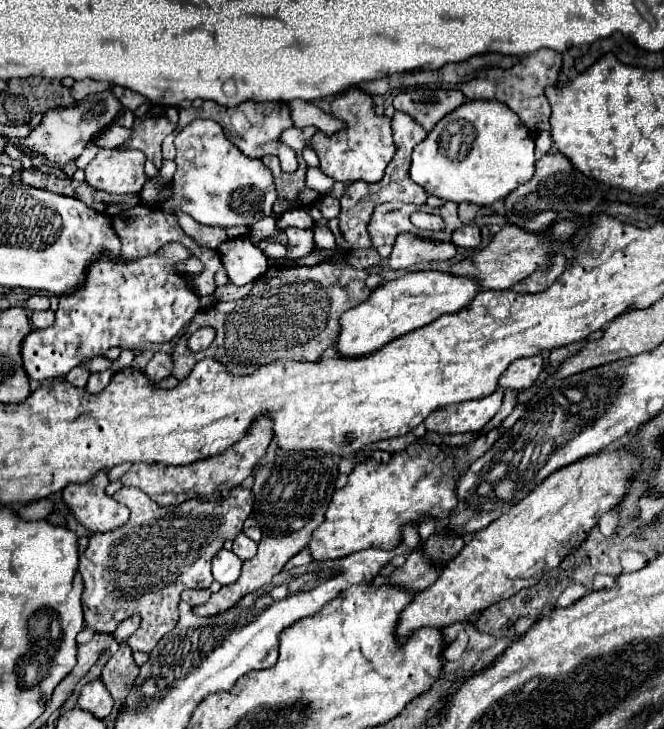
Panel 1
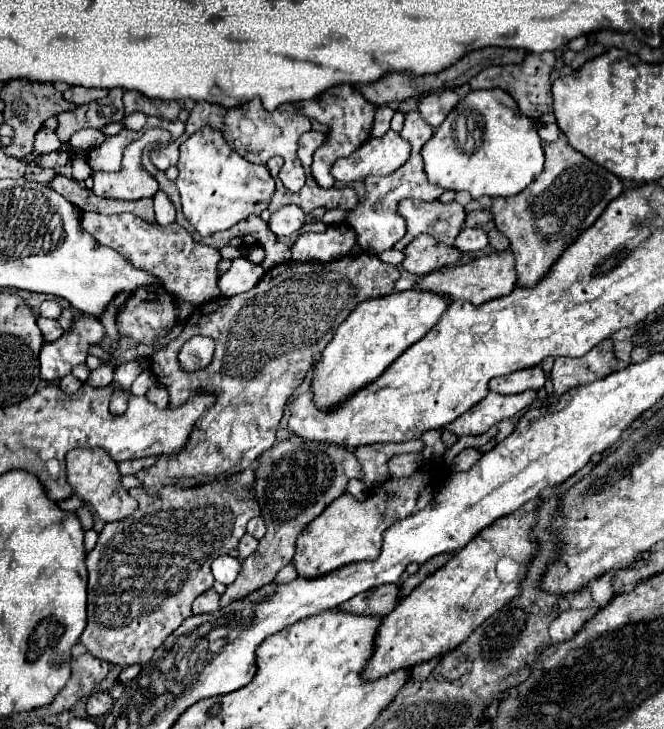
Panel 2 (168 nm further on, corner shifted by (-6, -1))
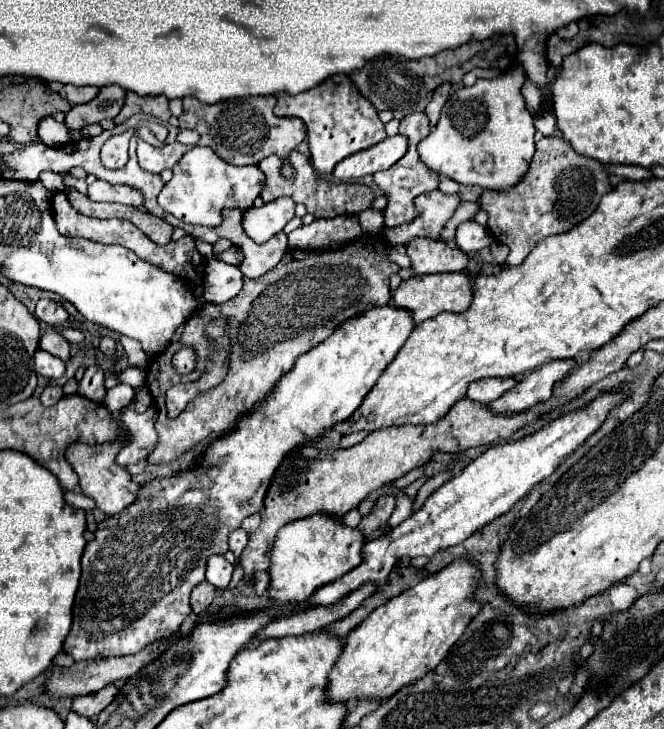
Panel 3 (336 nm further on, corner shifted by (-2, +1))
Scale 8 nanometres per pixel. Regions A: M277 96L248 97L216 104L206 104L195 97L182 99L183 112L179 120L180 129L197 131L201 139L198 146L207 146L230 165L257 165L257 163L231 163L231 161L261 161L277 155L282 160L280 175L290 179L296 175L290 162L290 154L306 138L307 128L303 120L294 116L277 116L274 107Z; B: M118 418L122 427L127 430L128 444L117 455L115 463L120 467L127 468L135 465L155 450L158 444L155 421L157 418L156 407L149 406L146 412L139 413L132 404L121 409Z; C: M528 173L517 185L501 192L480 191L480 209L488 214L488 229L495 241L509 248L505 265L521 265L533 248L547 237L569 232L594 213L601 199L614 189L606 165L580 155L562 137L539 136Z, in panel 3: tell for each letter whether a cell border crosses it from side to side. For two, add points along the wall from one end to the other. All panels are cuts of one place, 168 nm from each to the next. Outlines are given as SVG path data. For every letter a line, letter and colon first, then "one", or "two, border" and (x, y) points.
A: one
B: one
C: one

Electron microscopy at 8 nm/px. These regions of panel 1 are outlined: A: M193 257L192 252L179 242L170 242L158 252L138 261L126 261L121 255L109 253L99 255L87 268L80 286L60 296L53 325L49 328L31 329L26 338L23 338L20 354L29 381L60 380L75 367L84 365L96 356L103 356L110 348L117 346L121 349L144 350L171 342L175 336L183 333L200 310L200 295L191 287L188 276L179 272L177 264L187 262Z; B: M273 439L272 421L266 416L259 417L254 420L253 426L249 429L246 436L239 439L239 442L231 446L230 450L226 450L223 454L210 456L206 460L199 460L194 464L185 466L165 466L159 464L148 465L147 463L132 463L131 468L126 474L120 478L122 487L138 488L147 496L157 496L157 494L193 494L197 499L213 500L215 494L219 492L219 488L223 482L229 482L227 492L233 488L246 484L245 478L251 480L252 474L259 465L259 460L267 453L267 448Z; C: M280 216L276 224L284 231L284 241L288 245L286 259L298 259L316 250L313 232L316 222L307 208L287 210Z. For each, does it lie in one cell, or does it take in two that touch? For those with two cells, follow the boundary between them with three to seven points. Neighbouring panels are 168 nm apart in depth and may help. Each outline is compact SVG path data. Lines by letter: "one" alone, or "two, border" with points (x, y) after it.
A: one
B: one
C: two, border (312, 229), (288, 226), (283, 230)

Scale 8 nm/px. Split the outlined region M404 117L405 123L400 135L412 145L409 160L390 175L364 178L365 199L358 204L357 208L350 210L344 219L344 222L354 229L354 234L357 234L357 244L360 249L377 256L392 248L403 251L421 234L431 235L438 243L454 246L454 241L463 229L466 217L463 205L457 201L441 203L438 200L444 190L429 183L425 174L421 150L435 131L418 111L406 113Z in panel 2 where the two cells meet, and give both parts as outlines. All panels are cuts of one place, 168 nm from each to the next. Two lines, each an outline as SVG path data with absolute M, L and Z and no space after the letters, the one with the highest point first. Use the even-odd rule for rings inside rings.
M418 111L406 113L404 117L405 123L400 135L412 145L409 160L390 175L364 178L365 199L358 204L357 208L350 210L348 216L344 219L344 222L354 229L354 234L357 234L357 244L360 249L377 256L383 251L394 248L394 245L405 236L406 223L398 212L398 205L402 199L436 201L444 193L442 187L429 183L424 170L424 159L421 156L423 145L431 139L435 131L425 122Z
M402 199L398 212L406 223L406 233L394 245L397 251L403 251L418 235L427 234L436 238L438 243L454 246L457 235L463 229L466 213L463 205L457 201L420 201Z

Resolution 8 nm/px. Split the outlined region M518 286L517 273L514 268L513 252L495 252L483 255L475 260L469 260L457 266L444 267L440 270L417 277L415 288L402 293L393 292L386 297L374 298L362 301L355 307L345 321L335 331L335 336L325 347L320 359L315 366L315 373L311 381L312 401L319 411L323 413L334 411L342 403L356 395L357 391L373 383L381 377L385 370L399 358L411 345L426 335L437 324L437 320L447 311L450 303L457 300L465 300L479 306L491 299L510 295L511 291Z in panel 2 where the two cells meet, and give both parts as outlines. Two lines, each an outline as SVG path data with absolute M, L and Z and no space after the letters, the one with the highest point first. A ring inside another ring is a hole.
M510 250L483 255L475 260L457 264L457 266L444 267L425 276L417 277L415 281L417 290L447 296L452 302L465 300L476 306L491 299L497 299L497 297L510 295L516 286L518 286L517 273L514 268L513 252Z
M416 288L362 301L339 325L315 366L310 390L317 409L323 413L334 411L357 391L381 377L399 356L437 324L450 303L447 296Z

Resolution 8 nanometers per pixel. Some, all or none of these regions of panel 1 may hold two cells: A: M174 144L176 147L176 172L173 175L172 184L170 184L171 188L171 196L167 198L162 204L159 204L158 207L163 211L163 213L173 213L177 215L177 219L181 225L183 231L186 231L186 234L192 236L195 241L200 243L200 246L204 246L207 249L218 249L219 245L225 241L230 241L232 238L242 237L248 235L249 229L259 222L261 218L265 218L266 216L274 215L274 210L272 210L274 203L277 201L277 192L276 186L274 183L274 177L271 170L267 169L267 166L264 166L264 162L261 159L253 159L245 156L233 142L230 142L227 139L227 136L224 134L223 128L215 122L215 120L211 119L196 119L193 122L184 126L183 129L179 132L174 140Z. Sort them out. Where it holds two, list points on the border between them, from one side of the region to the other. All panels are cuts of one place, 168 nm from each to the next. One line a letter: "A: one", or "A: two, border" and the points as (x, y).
A: two, border (176, 213), (179, 210), (201, 224), (209, 226), (229, 228), (243, 225), (248, 229)

